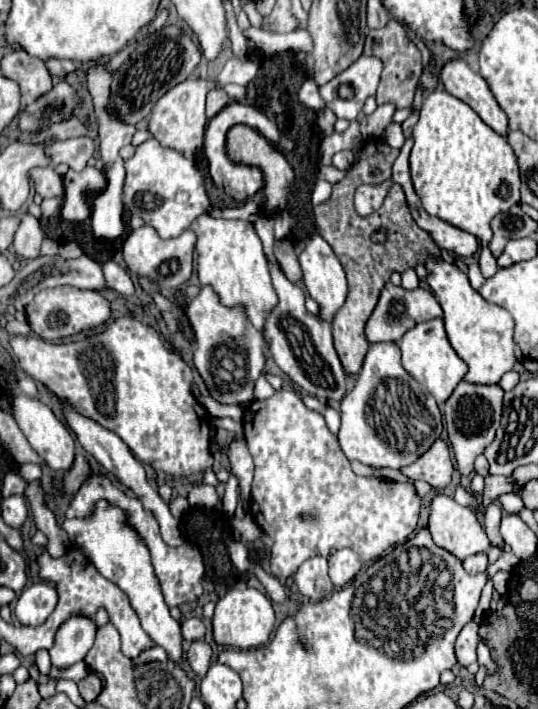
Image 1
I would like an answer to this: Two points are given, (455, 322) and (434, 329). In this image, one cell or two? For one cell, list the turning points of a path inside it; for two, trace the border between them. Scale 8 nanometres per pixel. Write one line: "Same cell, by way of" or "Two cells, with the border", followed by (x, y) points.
Two cells, with the border (443, 318), (446, 333), (454, 351), (469, 367), (464, 380)

